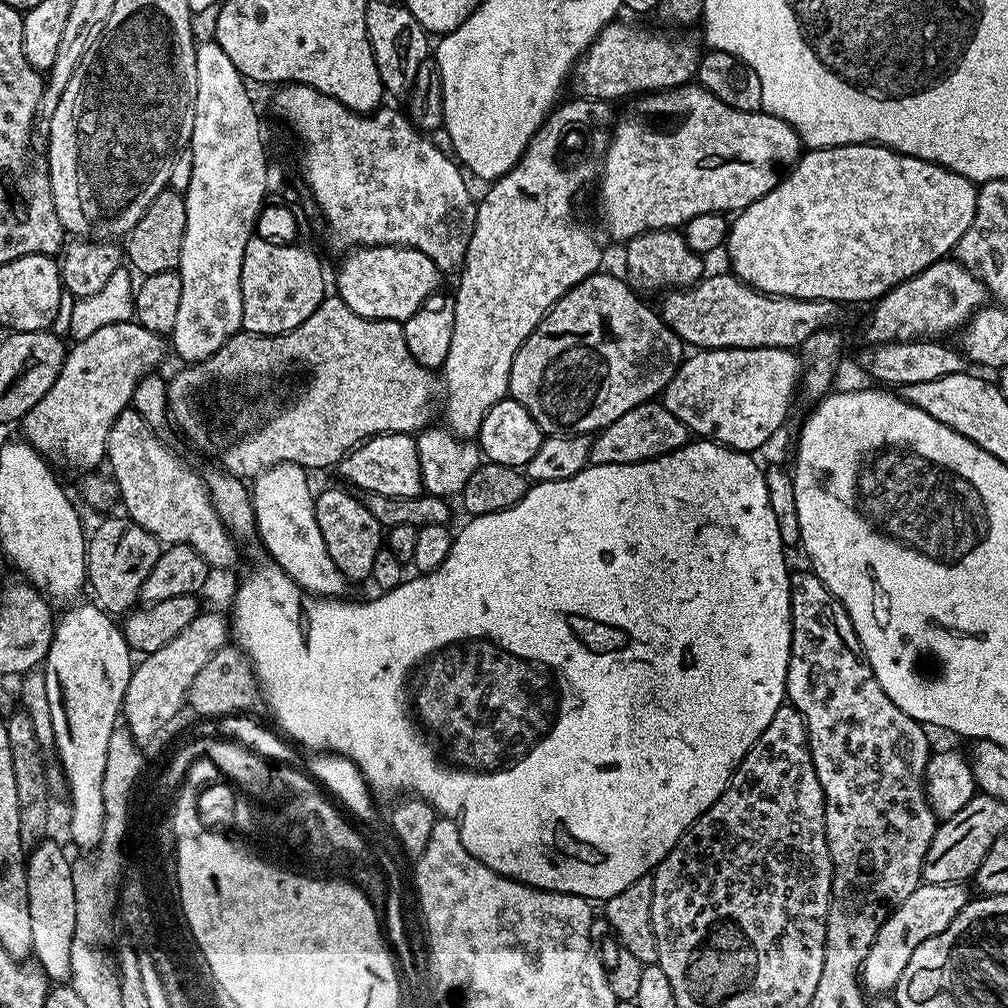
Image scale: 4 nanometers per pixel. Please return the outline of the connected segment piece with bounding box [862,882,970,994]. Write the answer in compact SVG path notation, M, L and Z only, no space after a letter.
M924 882L914 890L914 894L910 894L910 898L906 898L889 912L864 959L862 984L869 993L888 994L895 989L898 978L902 978L902 970L906 970L906 962L910 962L910 954L914 954L914 950L918 950L918 946L926 938L942 934L942 930L946 930L946 926L950 926L950 922L954 922L957 914L966 907L970 893L964 888L963 883Z

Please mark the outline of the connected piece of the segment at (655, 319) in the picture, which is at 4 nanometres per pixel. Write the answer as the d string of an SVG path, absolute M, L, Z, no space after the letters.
M607 270L595 272L566 293L526 338L512 363L508 391L511 399L532 415L541 432L549 436L595 434L622 418L626 410L659 397L676 377L686 345L665 324L659 311L647 308L639 298L627 279L619 280Z

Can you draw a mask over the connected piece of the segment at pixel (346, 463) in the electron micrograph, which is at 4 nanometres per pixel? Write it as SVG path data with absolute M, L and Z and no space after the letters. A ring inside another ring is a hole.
M384 432L357 444L338 465L340 476L353 484L353 489L364 494L387 496L393 500L405 500L425 491L422 471L419 469L417 437L407 432Z

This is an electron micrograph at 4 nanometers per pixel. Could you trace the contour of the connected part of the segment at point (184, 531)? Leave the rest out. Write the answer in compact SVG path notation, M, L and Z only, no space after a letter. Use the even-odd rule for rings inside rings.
M129 406L114 418L114 426L110 426L108 435L108 451L106 453L107 467L112 467L110 471L111 479L115 480L118 489L119 499L122 501L122 508L126 511L127 519L132 523L150 530L161 545L185 544L198 554L206 558L209 569L232 568L240 560L240 548L237 537L228 531L228 527L222 522L218 510L212 504L212 495L208 493L208 486L205 477L192 472L188 464L183 464L162 441L156 437L157 429L144 419L144 415L137 412L135 407Z

